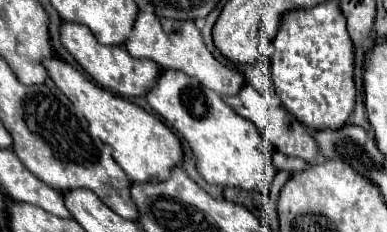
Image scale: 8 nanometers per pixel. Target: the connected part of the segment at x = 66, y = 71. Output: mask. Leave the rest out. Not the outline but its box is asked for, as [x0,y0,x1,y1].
[43,57,183,181]

